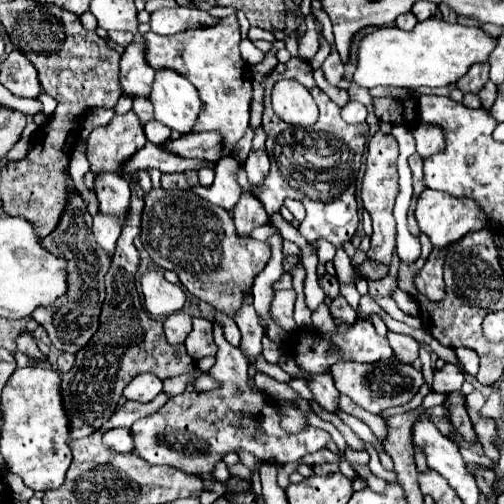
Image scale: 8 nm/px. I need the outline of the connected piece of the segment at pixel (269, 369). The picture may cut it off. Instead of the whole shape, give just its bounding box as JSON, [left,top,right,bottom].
[255,355,293,383]

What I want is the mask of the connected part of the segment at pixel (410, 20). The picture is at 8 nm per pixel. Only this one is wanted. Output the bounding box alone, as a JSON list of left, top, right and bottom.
[395,13,417,31]

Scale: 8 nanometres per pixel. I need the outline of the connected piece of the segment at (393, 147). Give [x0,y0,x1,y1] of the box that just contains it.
[361,131,399,265]

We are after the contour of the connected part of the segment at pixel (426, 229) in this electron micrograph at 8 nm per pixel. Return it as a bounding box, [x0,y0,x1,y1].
[417,189,489,247]

